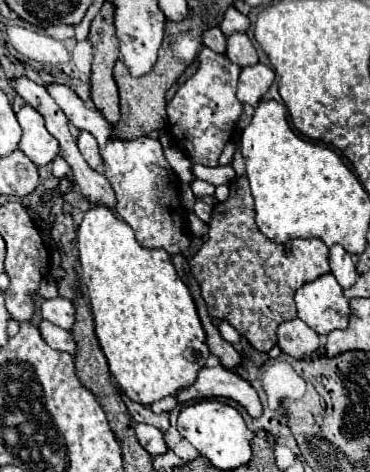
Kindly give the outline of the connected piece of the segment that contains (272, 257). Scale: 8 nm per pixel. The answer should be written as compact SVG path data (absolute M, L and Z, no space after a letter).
M241 176L231 184L229 198L213 208L207 240L189 262L195 278L199 280L201 294L207 300L211 316L227 318L239 330L239 334L253 344L253 348L261 352L269 352L277 344L275 338L277 326L285 320L297 318L297 310L293 302L295 290L329 272L327 256L329 256L329 248L319 238L307 238L307 240L295 238L289 244L277 244L267 236L263 236L255 224L255 208L253 208L253 196L249 190L247 176Z

